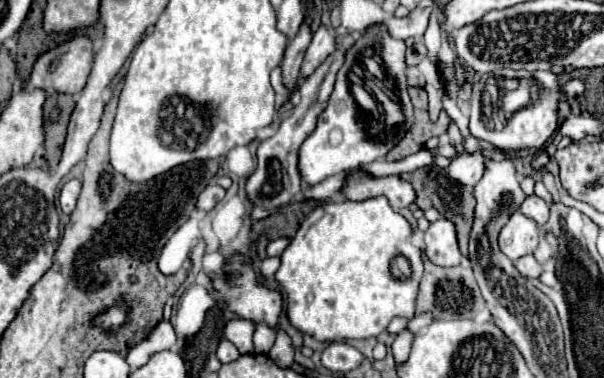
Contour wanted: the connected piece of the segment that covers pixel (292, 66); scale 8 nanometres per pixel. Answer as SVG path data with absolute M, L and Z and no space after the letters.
M307 21L307 23L301 25L297 37L289 41L289 45L285 49L285 55L283 55L281 69L285 73L285 85L293 85L293 91L297 87L299 67L301 67L301 61L303 61L303 55L305 55L305 49L307 49L309 41L311 41L311 31L309 31L309 21Z

